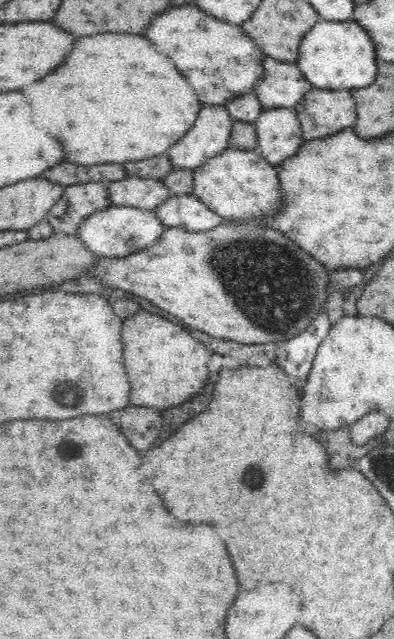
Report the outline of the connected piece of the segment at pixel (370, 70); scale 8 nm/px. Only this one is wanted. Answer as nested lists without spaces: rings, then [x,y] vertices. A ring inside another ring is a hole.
[[[352,20],[316,22],[297,45],[296,65],[316,89],[366,88],[376,77],[377,65],[372,40],[361,25]]]

